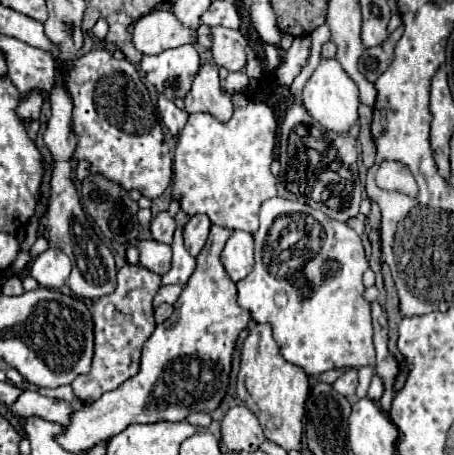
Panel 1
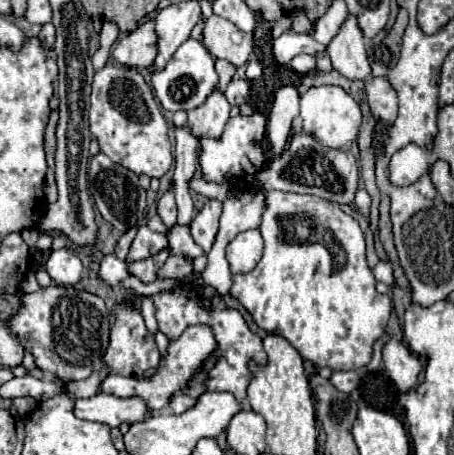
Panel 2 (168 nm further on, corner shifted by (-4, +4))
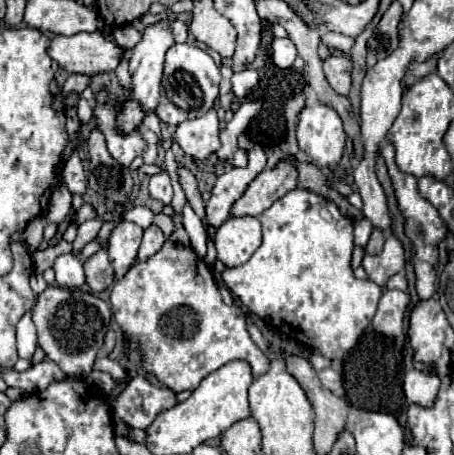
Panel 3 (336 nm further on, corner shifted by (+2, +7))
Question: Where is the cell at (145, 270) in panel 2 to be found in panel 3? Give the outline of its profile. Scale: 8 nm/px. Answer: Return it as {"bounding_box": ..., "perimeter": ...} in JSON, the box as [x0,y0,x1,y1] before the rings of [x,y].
{"bounding_box":[137,225,165,261],"perimeter":[[[155,225],[147,227],[143,233],[143,243],[139,247],[137,261],[145,261],[145,257],[151,257],[153,253],[157,253],[157,249],[161,249],[163,241],[165,241],[165,235],[159,227],[155,227]]]}

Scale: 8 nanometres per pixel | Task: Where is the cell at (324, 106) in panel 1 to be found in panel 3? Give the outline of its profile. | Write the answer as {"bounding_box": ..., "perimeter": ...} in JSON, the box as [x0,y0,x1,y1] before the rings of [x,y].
{"bounding_box":[297,105,345,169],"perimeter":[[[327,105],[305,107],[297,125],[299,149],[319,169],[333,169],[339,165],[345,149],[345,131],[341,119]]]}

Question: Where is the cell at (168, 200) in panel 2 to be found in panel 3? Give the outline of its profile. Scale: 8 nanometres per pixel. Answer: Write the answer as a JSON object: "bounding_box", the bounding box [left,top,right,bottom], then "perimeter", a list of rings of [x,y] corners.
{"bounding_box":[149,169,173,205],"perimeter":[[[163,169],[161,173],[157,175],[151,175],[151,181],[149,181],[149,193],[153,199],[169,205],[171,199],[173,199],[173,187],[171,187],[171,179],[169,179],[169,173]]]}

